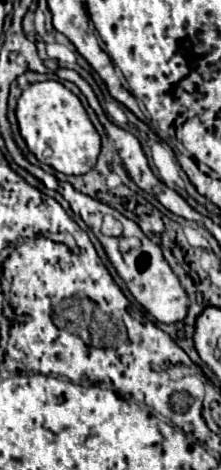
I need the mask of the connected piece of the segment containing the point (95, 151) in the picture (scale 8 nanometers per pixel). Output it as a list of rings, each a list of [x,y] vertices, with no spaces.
[[[60,81],[30,85],[18,99],[16,117],[22,139],[40,163],[46,163],[64,175],[84,175],[94,169],[100,155],[100,135],[88,119],[80,99]]]

